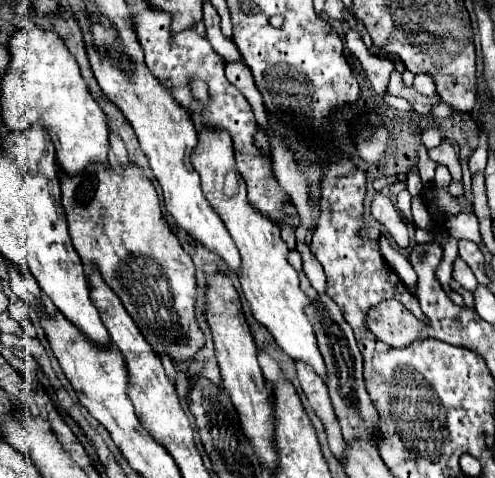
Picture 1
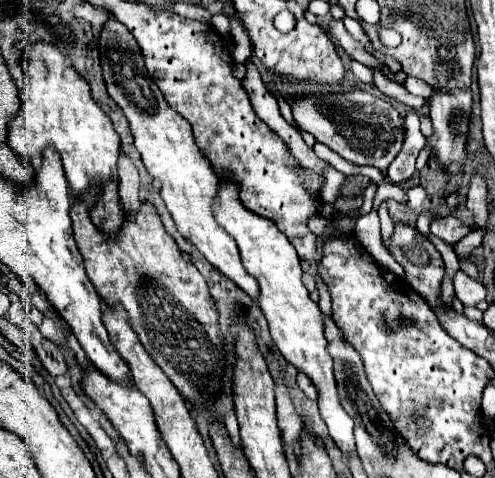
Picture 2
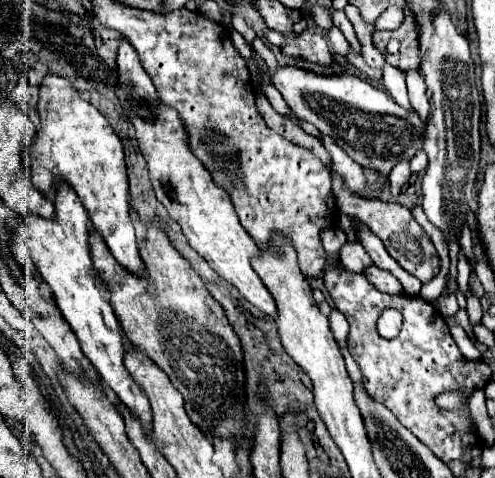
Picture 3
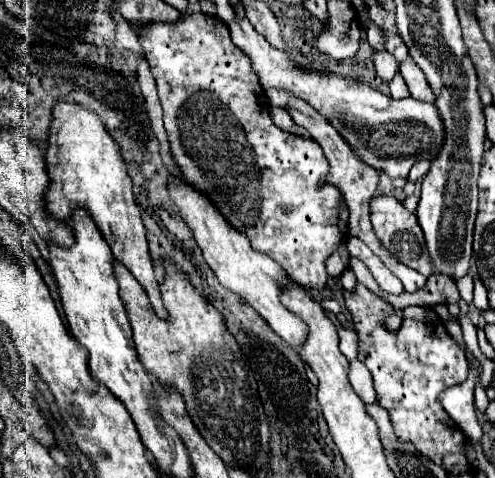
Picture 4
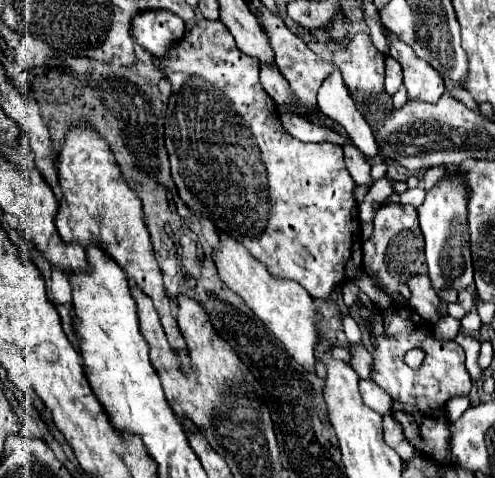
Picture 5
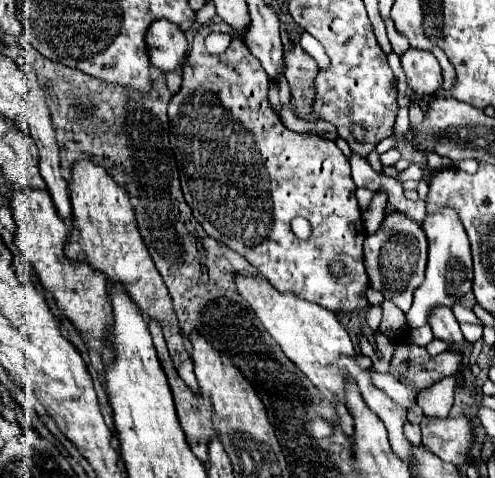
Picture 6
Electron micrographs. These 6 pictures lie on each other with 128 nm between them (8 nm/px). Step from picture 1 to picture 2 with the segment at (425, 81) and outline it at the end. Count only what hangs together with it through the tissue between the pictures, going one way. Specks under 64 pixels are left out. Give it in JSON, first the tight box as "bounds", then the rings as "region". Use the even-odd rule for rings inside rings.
{"bounds":[404,76,432,98],"region":[[[408,76],[408,78],[404,80],[404,86],[406,86],[408,92],[412,92],[414,96],[428,98],[428,96],[432,94],[432,86],[430,86],[430,84],[426,84],[426,82],[418,80],[418,78],[412,78],[412,76]]]}

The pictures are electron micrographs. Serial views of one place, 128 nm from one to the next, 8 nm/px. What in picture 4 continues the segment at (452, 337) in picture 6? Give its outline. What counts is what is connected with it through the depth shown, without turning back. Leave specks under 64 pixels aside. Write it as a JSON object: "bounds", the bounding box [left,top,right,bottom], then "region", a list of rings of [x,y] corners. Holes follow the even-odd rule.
{"bounds":[266,88,428,292],"region":[[[268,88],[268,90],[266,90],[266,96],[268,96],[268,100],[270,100],[272,106],[286,108],[286,110],[292,114],[294,122],[296,122],[298,126],[302,126],[304,130],[308,130],[310,136],[324,148],[324,154],[326,154],[326,158],[330,160],[330,174],[320,179],[319,186],[322,187],[324,184],[330,183],[334,184],[336,188],[340,188],[340,192],[342,192],[342,196],[344,196],[344,200],[346,200],[346,204],[348,204],[348,210],[350,210],[348,234],[350,234],[350,236],[356,236],[356,238],[360,238],[360,240],[364,240],[364,242],[372,248],[372,252],[386,264],[386,268],[402,280],[406,292],[418,292],[418,290],[422,290],[422,288],[426,286],[426,280],[428,280],[428,278],[422,276],[422,274],[418,274],[418,272],[412,272],[412,268],[404,268],[404,264],[400,264],[396,258],[392,258],[392,256],[382,248],[382,244],[376,240],[376,236],[374,236],[374,232],[372,232],[372,224],[370,224],[370,200],[372,200],[374,190],[376,190],[376,186],[378,186],[380,170],[376,170],[376,168],[372,168],[372,166],[360,162],[358,158],[354,158],[350,146],[348,146],[346,140],[340,136],[340,132],[338,132],[328,120],[324,120],[324,116],[320,116],[320,112],[316,112],[310,104],[306,104],[306,100],[300,100],[298,96],[292,96],[292,92],[282,92],[282,88]]]}

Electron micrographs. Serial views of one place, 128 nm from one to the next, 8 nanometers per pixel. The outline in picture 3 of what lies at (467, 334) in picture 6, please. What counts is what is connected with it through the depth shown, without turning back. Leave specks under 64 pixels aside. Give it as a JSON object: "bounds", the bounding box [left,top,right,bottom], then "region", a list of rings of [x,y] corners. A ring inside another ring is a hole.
{"bounds":[458,252,470,294],"region":[[[460,252],[460,260],[458,260],[458,286],[462,290],[462,294],[468,294],[470,290],[470,266],[468,266],[468,258]]]}

